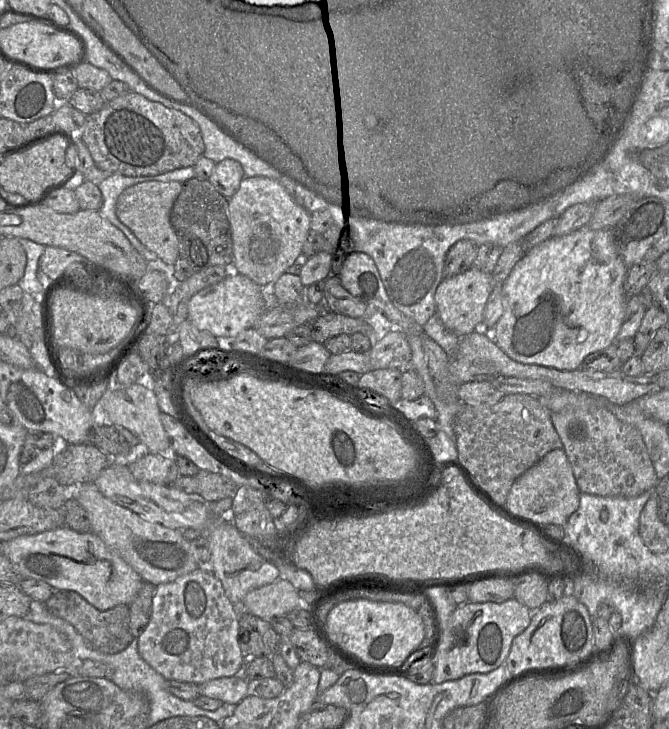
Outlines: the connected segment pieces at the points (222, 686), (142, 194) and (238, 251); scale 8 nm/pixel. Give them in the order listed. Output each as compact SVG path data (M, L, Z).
M241 675L221 677L198 685L201 696L207 696L227 704L238 705L251 694L252 684Z
M147 181L126 188L118 197L116 215L149 251L155 253L165 268L172 268L179 258L178 239L171 225L172 207L182 190L179 182Z
M244 177L236 193L228 199L228 220L233 242L232 271L247 276L269 289L300 255L309 231L309 212L298 205L277 181L266 177Z

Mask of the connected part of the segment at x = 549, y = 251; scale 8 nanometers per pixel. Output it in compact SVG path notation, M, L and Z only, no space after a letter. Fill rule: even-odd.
M586 225L571 234L552 236L539 243L523 254L502 285L504 311L492 330L492 337L495 343L509 358L522 364L545 366L560 371L579 369L588 355L616 343L616 337L621 328L628 301L624 291L624 279L628 269L629 267L624 263L618 252L612 230L596 230Z

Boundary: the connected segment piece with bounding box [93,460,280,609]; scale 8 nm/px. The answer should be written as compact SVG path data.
M113 460L93 483L106 498L148 521L181 531L192 529L204 537L211 551L208 569L221 582L228 599L239 609L249 591L280 578L278 568L254 550L252 541L241 534L229 518L213 516L209 502L199 494L185 493L173 485L139 481L132 476L128 465Z

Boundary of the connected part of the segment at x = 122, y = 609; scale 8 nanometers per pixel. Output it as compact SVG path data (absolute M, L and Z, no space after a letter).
M55 590L45 602L47 610L54 616L70 623L82 636L86 644L99 652L114 654L126 649L133 640L129 627L129 605L117 605L100 611L74 591Z

